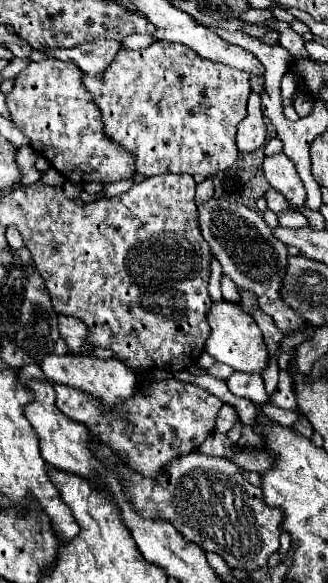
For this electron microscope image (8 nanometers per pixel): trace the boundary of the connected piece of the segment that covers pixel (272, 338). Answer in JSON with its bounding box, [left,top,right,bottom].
[251,307,283,355]

